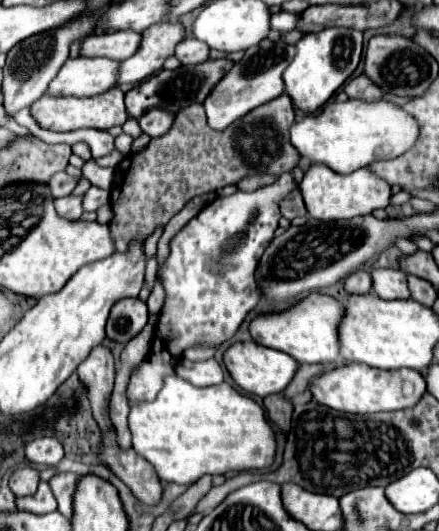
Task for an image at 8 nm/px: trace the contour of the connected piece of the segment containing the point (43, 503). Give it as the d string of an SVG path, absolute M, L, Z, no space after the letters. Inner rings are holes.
M41 482L39 490L33 496L17 498L17 508L33 512L33 514L47 514L57 510L57 502L55 502L55 496L51 494L49 482Z

